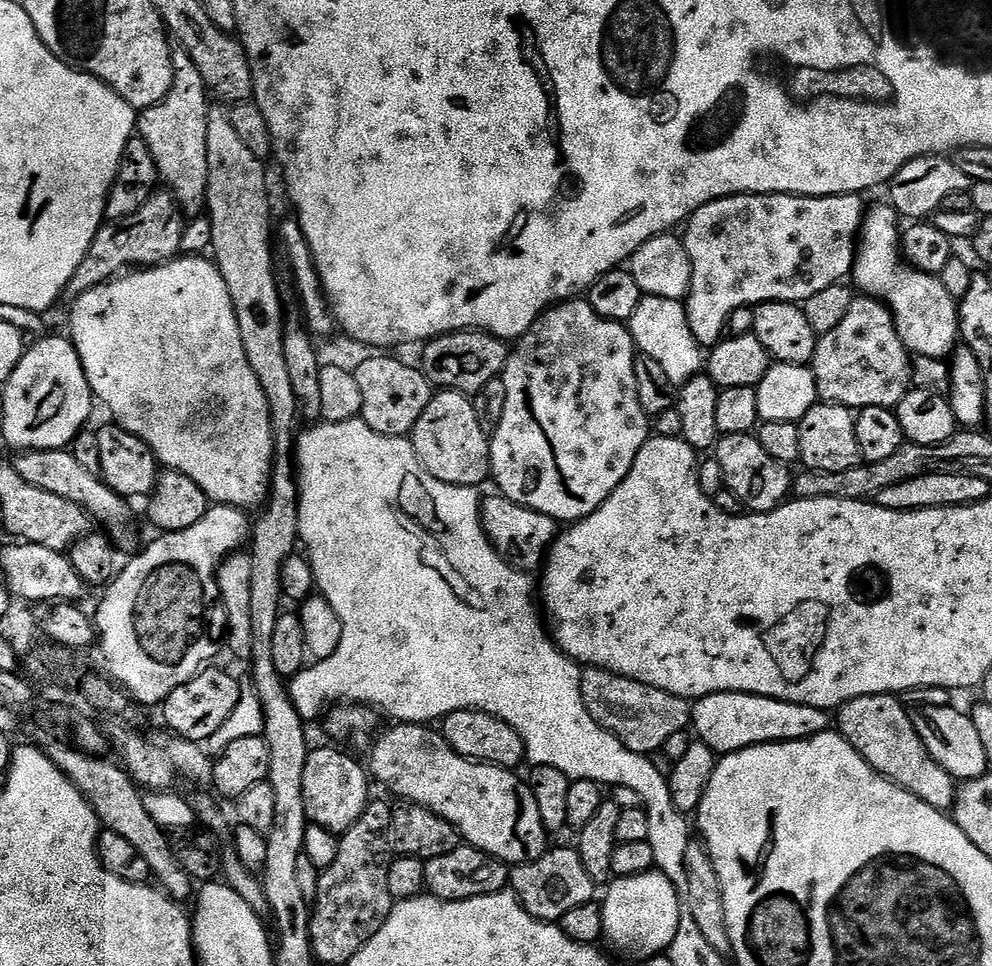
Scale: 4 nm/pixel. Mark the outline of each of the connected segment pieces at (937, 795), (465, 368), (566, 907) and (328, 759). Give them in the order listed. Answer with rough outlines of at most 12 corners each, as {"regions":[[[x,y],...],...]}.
{"regions":[[[892,694],[859,696],[834,724],[880,776],[939,812],[957,781]],[[475,330],[437,336],[422,371],[437,389],[480,392],[501,379],[505,341]],[[575,847],[515,865],[510,888],[534,918],[559,922],[598,886]],[[313,747],[302,798],[309,821],[342,834],[370,802],[365,765]]]}

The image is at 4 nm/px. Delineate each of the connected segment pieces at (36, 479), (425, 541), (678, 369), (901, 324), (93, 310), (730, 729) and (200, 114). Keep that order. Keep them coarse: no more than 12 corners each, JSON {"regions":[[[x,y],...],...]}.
{"regions":[[[62,448],[24,450],[18,474],[66,498],[105,528],[136,544],[129,501]],[[363,418],[294,440],[299,543],[342,622],[301,718],[478,710],[529,765],[689,817],[598,726],[476,488]],[[641,295],[626,321],[639,355],[679,386],[706,356],[681,301]],[[867,209],[851,279],[892,309],[913,357],[947,361],[958,301],[902,255],[898,213]],[[184,254],[75,297],[93,397],[213,505],[276,454],[230,290]],[[719,692],[691,731],[720,756],[829,731],[823,708]],[[172,53],[162,102],[136,132],[188,218],[208,202],[206,82]]]}

